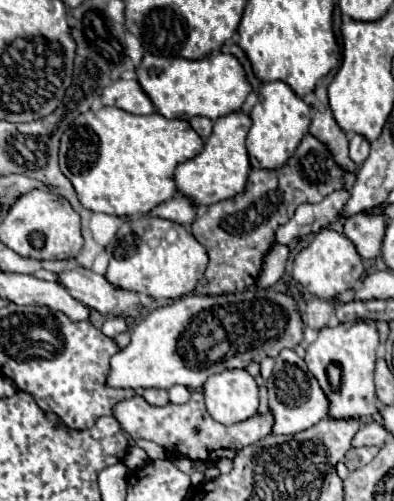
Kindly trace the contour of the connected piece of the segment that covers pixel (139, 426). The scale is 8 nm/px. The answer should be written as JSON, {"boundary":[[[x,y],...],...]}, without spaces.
{"boundary":[[[193,390],[191,400],[185,404],[169,402],[169,406],[149,406],[149,402],[143,400],[139,402],[139,396],[135,396],[115,406],[115,418],[133,440],[139,438],[151,440],[163,446],[171,454],[181,454],[191,460],[201,460],[211,464],[215,464],[221,458],[233,458],[243,446],[265,438],[273,430],[271,410],[265,414],[257,412],[253,418],[247,418],[245,422],[237,422],[233,426],[221,426],[221,422],[213,422],[213,418],[209,418],[209,412],[205,410],[203,390]]]}

